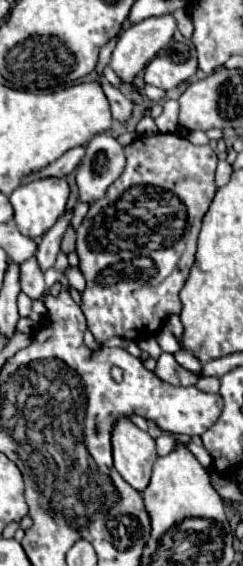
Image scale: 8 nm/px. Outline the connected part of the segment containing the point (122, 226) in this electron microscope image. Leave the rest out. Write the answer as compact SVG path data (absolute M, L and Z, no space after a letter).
M176 133L144 135L126 147L126 167L122 175L108 187L102 199L90 205L78 227L78 269L86 279L80 309L96 341L106 341L110 337L132 341L146 339L164 325L168 315L180 313L182 305L178 293L188 275L186 271L192 267L188 263L194 259L200 219L216 193L216 163L218 157L210 145L192 145L186 137Z

